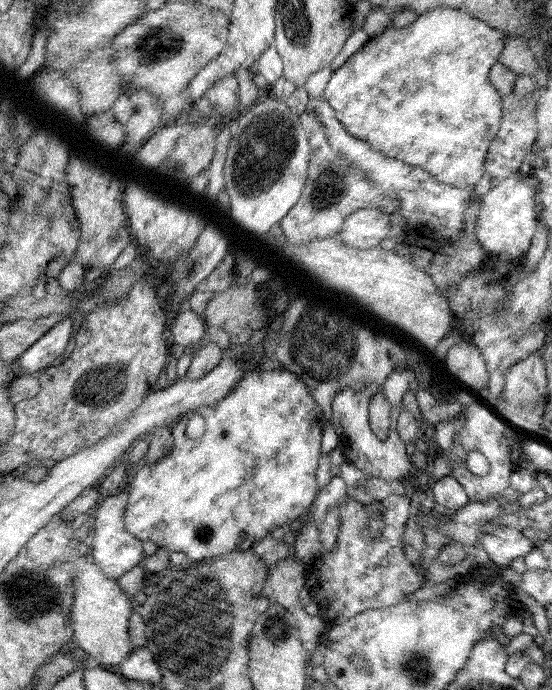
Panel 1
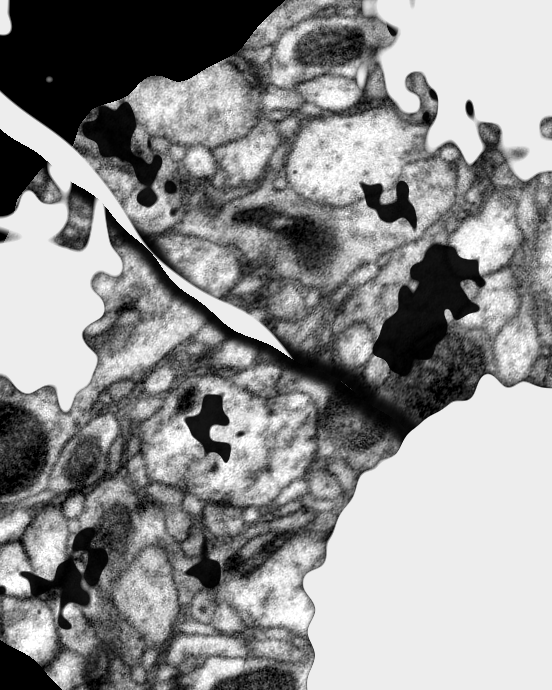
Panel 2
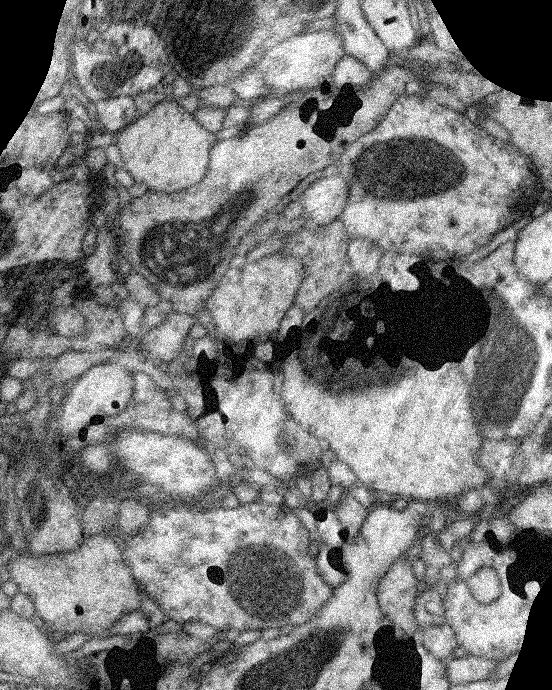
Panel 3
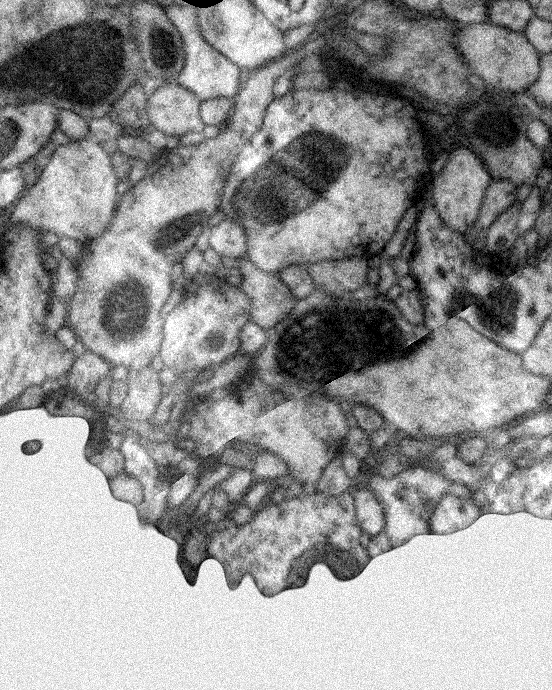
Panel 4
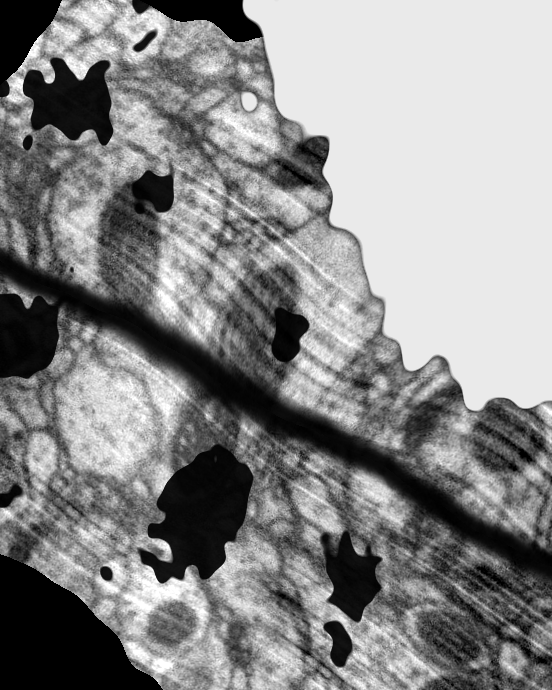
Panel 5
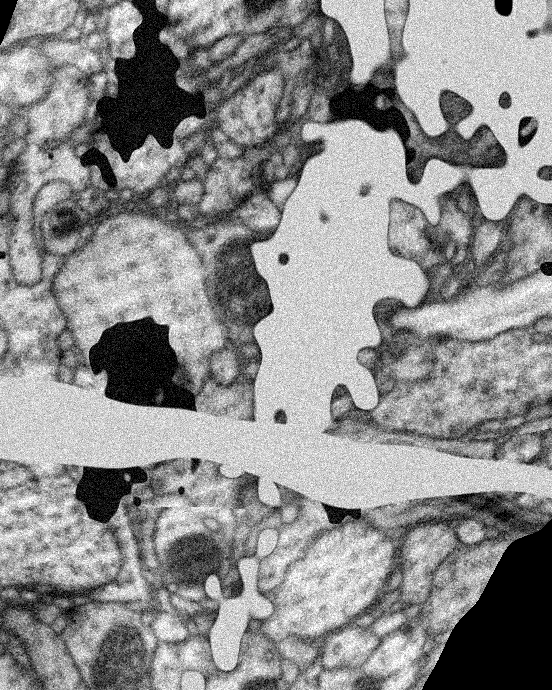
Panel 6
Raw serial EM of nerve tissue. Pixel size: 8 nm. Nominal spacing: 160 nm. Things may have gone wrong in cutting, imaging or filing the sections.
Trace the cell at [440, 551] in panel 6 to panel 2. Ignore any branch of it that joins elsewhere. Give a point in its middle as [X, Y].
[245, 161]

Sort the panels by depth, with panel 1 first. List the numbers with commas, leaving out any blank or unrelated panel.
1, 6, 2, 5, 3, 4

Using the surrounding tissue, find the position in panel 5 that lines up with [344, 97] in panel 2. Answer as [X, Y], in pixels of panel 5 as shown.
[46, 432]

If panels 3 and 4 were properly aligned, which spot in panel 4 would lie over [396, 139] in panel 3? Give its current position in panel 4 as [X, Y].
[282, 151]

